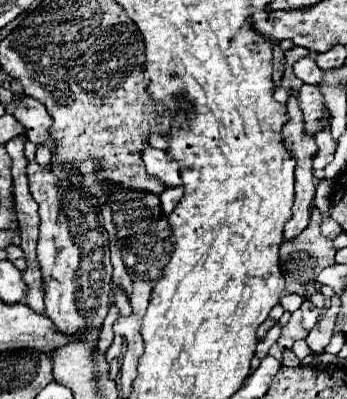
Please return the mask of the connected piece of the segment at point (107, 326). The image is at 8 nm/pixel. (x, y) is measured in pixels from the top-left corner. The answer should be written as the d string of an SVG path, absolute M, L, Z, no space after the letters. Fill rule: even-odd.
M110 305L110 311L108 311L104 323L102 323L102 331L100 331L98 347L96 347L94 353L92 353L94 357L100 357L100 355L106 355L106 353L108 353L108 347L112 345L112 337L114 337L114 333L112 333L112 325L114 325L114 321L118 319L118 315L120 315L120 311L118 311L114 305Z

